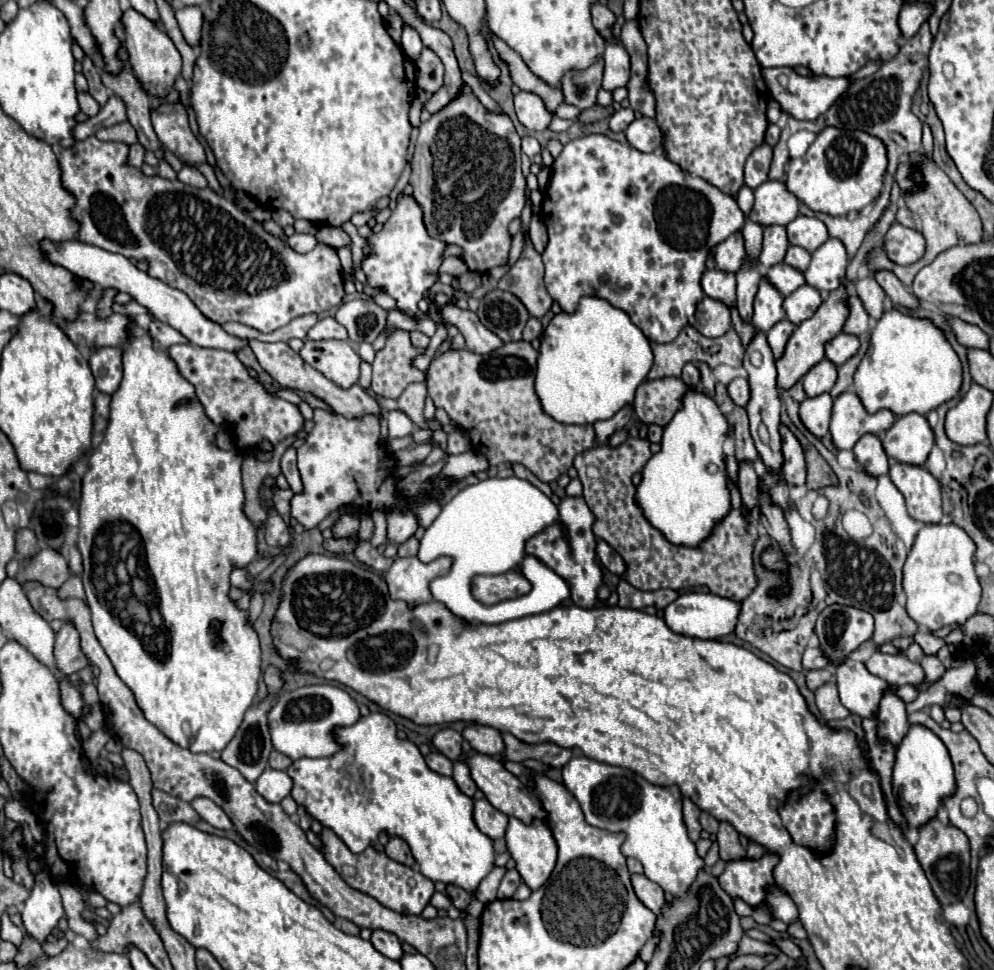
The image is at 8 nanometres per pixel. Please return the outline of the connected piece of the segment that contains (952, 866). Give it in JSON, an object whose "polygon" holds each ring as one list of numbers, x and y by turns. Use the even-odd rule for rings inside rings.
{"polygon":[[938,818,928,820,928,824,918,828,918,842,914,844,920,866,924,868,928,882,940,900,940,904,960,902,970,884,970,844,968,836,960,832,960,828,952,828,952,824,942,824]]}

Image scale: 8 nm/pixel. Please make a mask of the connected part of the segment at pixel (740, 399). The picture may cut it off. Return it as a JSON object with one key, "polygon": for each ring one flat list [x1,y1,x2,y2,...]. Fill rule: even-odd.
{"polygon":[[734,378,728,384,728,394,730,398,738,404,738,406,746,406,748,398,750,398,750,388,748,388,748,380,746,378]]}

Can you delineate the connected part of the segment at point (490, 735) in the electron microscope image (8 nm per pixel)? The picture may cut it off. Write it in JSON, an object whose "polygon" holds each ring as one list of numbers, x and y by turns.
{"polygon":[[466,726,462,736,470,742,470,746,480,752,480,754,488,754,488,756,498,756,500,750,504,752,504,740,500,736,500,732,496,728,490,726]]}

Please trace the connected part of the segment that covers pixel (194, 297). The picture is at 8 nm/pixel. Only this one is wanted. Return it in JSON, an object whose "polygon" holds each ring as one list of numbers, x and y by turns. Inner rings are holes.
{"polygon":[[88,136,88,140,60,150,58,164,62,184,76,200,70,214,72,220,80,224,80,242,122,254,130,260,146,260,150,276,186,292,202,314,218,324,236,320,260,332,274,332,298,316,310,312,320,314,342,304,344,282,334,248,316,244,312,252,298,254,288,242,266,232,260,222,244,216,230,198,216,194,210,188,200,190,186,186,180,180,148,177,140,169,132,168,128,164,128,148,130,146,122,142,102,142,96,136]]}

